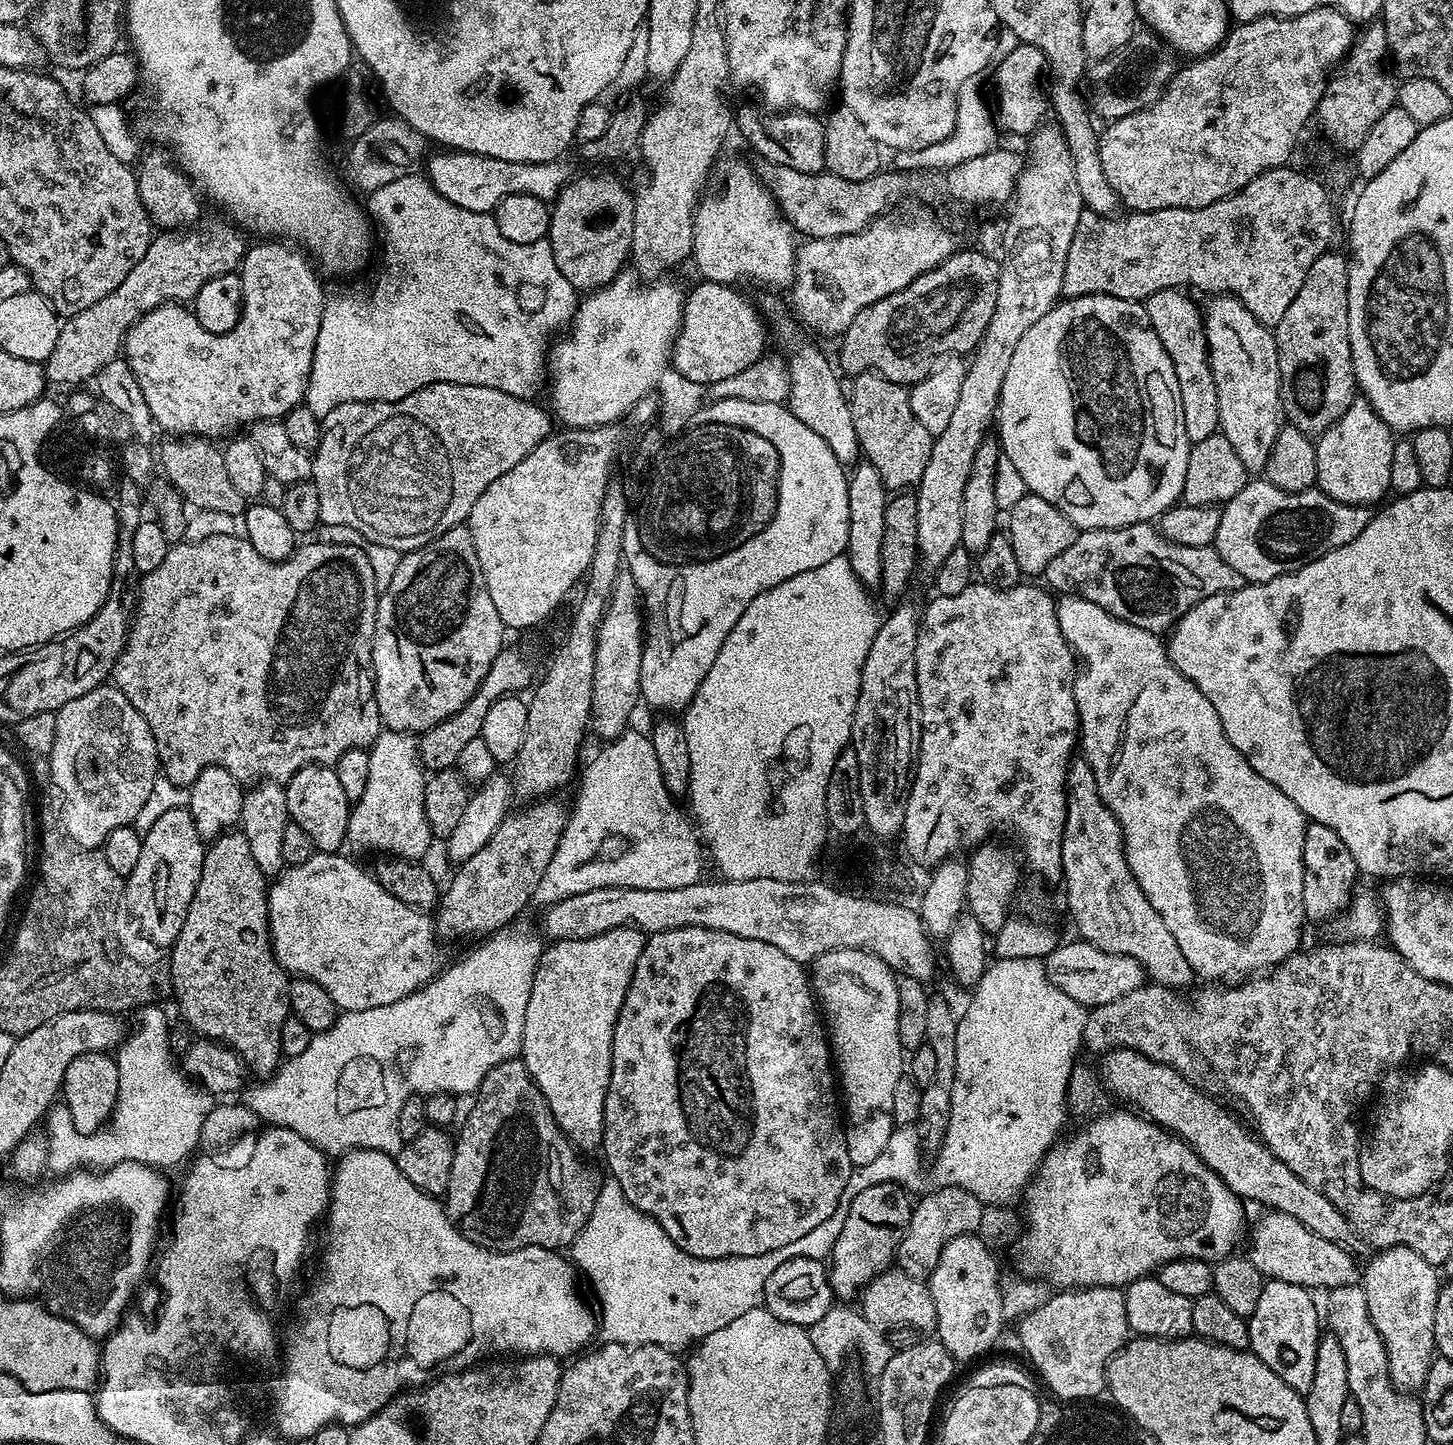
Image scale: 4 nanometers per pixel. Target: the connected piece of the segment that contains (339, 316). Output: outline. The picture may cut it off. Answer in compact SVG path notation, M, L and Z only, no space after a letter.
M413 174L394 178L394 182L386 182L376 192L367 197L366 211L374 221L375 227L384 235L384 269L376 276L368 296L360 292L344 292L327 301L322 314L322 322L318 330L318 342L314 350L312 376L308 379L306 407L314 415L323 418L334 410L334 406L342 406L346 402L366 402L367 400L401 400L414 390L425 388L428 384L450 382L462 386L490 386L494 390L502 390L511 396L525 398L535 397L536 387L540 379L546 376L546 357L550 351L550 339L556 331L567 329L572 323L578 307L578 289L562 278L562 270L558 270L558 262L554 262L554 250L547 238L529 244L510 242L510 238L502 238L502 230L498 230L495 215L486 212L462 210L462 206L454 206L454 202L446 202L438 190L429 182L427 175Z

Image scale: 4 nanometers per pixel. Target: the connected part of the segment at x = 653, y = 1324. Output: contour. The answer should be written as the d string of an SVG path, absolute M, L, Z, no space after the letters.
M900 1126L890 1134L890 1142L886 1142L886 1150L874 1158L874 1162L866 1162L866 1166L853 1168L850 1178L846 1182L846 1190L842 1190L840 1205L826 1218L826 1222L810 1234L797 1238L790 1242L790 1246L782 1246L782 1250L770 1250L770 1254L758 1254L757 1256L735 1256L734 1258L718 1258L717 1260L703 1260L694 1258L683 1252L675 1242L646 1214L642 1214L622 1194L622 1186L618 1182L608 1178L601 1183L598 1190L598 1198L594 1202L594 1208L586 1226L577 1234L570 1245L570 1259L586 1279L592 1283L596 1296L600 1299L600 1312L598 1308L598 1332L609 1344L624 1344L627 1348L637 1346L658 1346L659 1348L671 1348L673 1350L691 1349L697 1342L705 1340L714 1330L722 1330L722 1326L730 1326L734 1318L746 1314L746 1310L761 1307L764 1299L764 1287L766 1278L782 1266L782 1262L790 1262L794 1258L810 1258L821 1262L827 1261L832 1255L832 1247L842 1234L842 1225L846 1223L846 1214L850 1214L850 1201L858 1198L862 1190L879 1184L899 1184L905 1189L912 1187L920 1180L924 1168L920 1165L922 1149L920 1138L915 1131L908 1126Z

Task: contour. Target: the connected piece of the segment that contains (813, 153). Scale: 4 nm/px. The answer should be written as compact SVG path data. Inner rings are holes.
M755 103L744 104L734 116L734 124L744 135L744 140L761 160L769 160L778 166L790 166L790 170L802 170L802 174L825 171L826 138L824 120L811 112L777 112L765 110Z

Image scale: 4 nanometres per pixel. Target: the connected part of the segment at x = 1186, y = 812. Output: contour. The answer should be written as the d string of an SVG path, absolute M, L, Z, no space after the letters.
M1071 594L1061 595L1056 600L1056 613L1058 626L1062 626L1066 642L1082 665L1074 682L1074 702L1080 719L1078 744L1082 749L1083 759L1087 760L1090 770L1094 770L1094 782L1098 786L1102 802L1120 824L1126 862L1142 894L1146 894L1150 906L1154 906L1154 910L1162 914L1162 922L1166 922L1170 934L1174 934L1174 942L1178 942L1186 962L1190 962L1193 977L1200 979L1201 976L1204 979L1201 981L1204 982L1232 982L1237 978L1248 978L1275 968L1301 947L1300 931L1306 925L1302 902L1302 842L1306 842L1309 821L1302 814L1302 810L1298 810L1298 806L1294 806L1294 802L1290 802L1290 798L1282 794L1282 790L1270 786L1270 782L1266 782L1266 778L1262 778L1262 774L1258 774L1258 770L1254 770L1254 766L1250 766L1250 762L1242 758L1230 738L1226 738L1222 722L1218 718L1218 710L1210 706L1206 694L1202 694L1202 690L1198 690L1198 686L1194 686L1190 678L1186 678L1175 668L1168 656L1165 641L1157 633L1142 630L1142 626L1130 626L1130 622L1122 622L1104 612L1102 606L1094 606L1094 602L1086 602L1086 598Z

